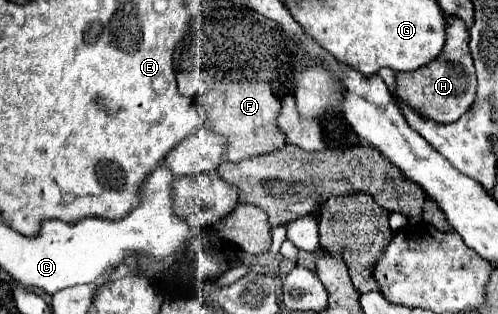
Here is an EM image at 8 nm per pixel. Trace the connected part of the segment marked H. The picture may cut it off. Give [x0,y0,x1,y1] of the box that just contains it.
[394,16,476,124]

